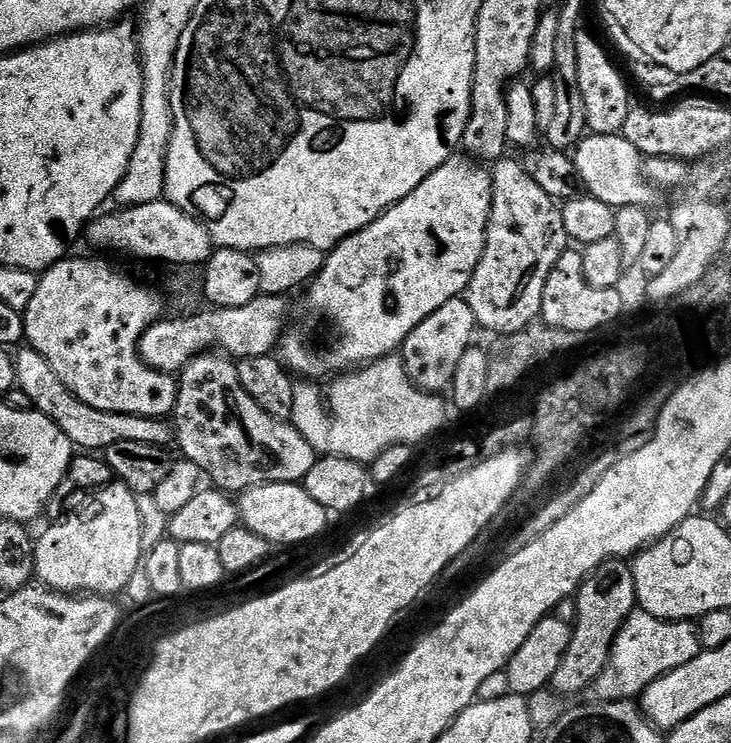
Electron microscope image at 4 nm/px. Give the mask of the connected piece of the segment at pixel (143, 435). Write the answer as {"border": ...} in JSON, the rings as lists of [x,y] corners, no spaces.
{"border":[[[27,346],[15,353],[16,382],[32,399],[32,408],[44,412],[61,430],[72,439],[80,450],[103,450],[114,446],[114,442],[150,442],[159,448],[168,448],[174,440],[174,428],[167,419],[142,418],[134,414],[110,414],[106,410],[94,410],[78,399],[54,374],[50,362]]]}

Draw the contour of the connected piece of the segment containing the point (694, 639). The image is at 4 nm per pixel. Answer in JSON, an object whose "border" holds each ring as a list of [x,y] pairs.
{"border":[[[637,610],[628,615],[622,630],[616,635],[612,658],[604,673],[596,679],[594,692],[601,701],[632,700],[639,697],[660,676],[678,670],[702,651],[697,625],[679,620],[659,620],[654,614]]]}

